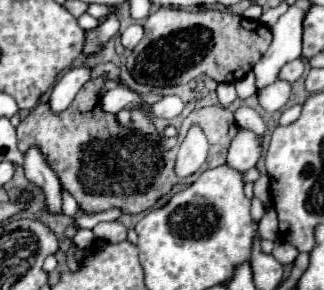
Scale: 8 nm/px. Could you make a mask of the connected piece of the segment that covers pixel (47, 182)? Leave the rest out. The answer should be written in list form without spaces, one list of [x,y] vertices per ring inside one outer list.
[[[30,146],[24,152],[24,174],[30,182],[40,186],[46,192],[48,210],[58,214],[62,210],[62,196],[60,196],[60,180],[56,172],[50,168],[46,156],[38,146]]]

